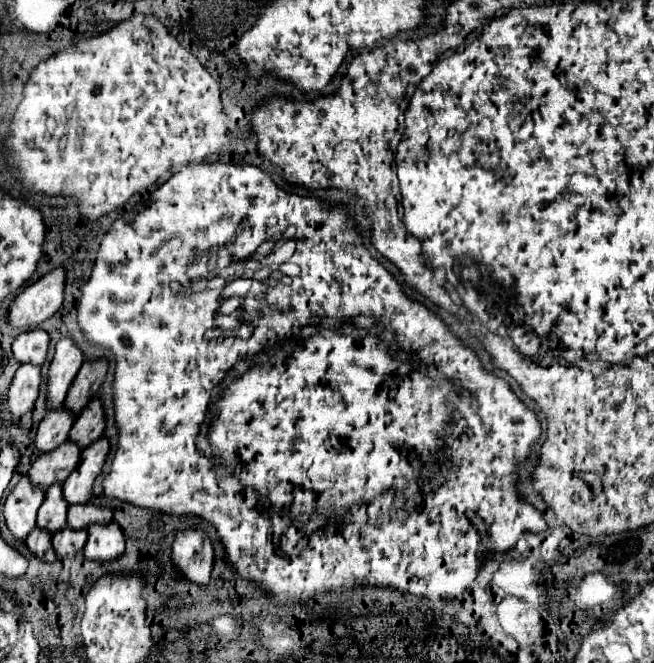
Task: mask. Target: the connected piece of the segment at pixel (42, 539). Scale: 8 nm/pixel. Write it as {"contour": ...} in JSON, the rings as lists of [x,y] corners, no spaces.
{"contour":[[[33,528],[25,542],[27,542],[29,550],[35,552],[45,562],[55,562],[57,560],[57,554],[55,554],[53,544],[51,544],[51,532],[47,532],[43,528]]]}

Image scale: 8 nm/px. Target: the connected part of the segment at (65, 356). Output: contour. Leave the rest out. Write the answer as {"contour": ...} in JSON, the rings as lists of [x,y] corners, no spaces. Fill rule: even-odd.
{"contour":[[[65,336],[57,342],[53,362],[49,366],[49,396],[47,408],[59,408],[67,396],[67,390],[83,364],[83,352],[73,342],[73,338]]]}

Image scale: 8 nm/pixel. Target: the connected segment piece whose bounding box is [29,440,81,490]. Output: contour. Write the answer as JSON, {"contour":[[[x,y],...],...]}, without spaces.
{"contour":[[[65,440],[51,452],[43,452],[29,470],[31,482],[39,484],[43,490],[49,488],[53,482],[65,482],[67,476],[75,470],[79,462],[79,446],[71,440]]]}

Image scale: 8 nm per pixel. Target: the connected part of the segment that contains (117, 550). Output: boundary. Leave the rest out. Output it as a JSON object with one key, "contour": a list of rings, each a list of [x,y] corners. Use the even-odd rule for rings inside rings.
{"contour":[[[117,522],[91,524],[87,532],[89,532],[89,538],[83,548],[83,554],[87,560],[107,562],[107,560],[117,560],[123,554],[125,536]]]}

